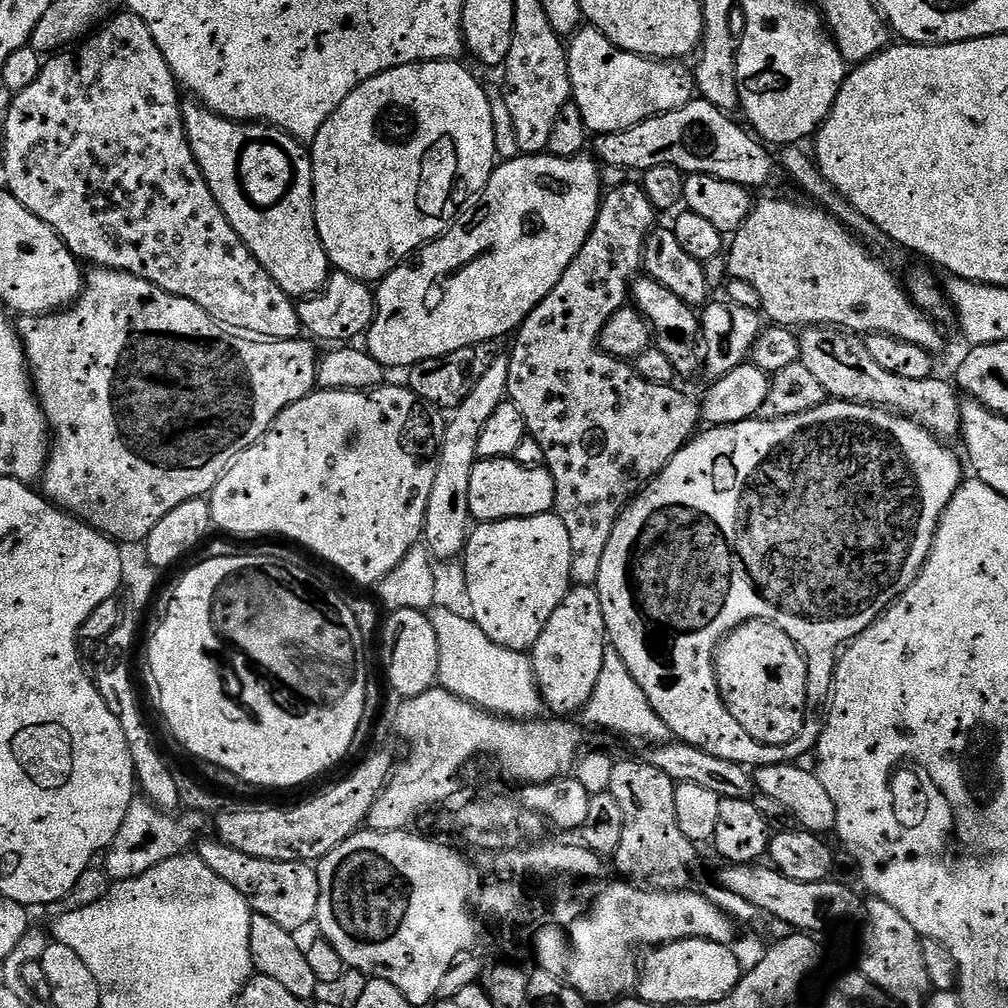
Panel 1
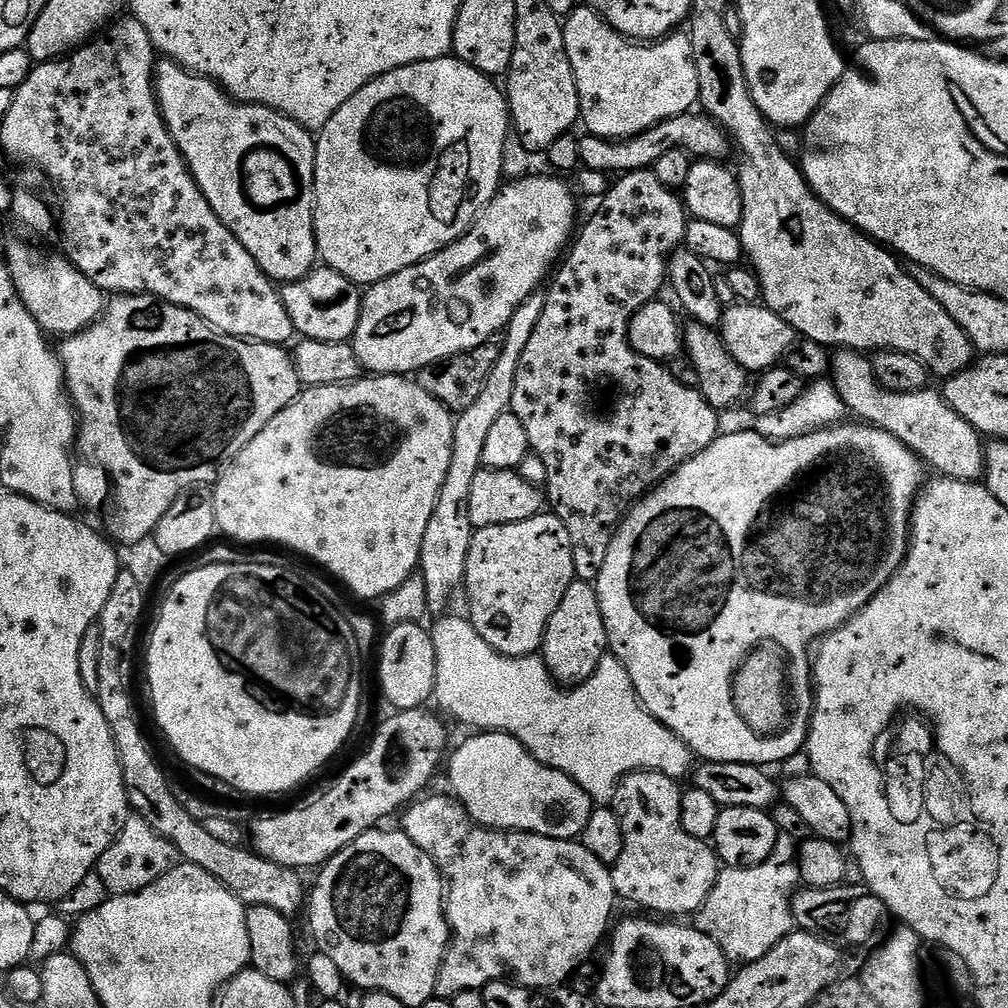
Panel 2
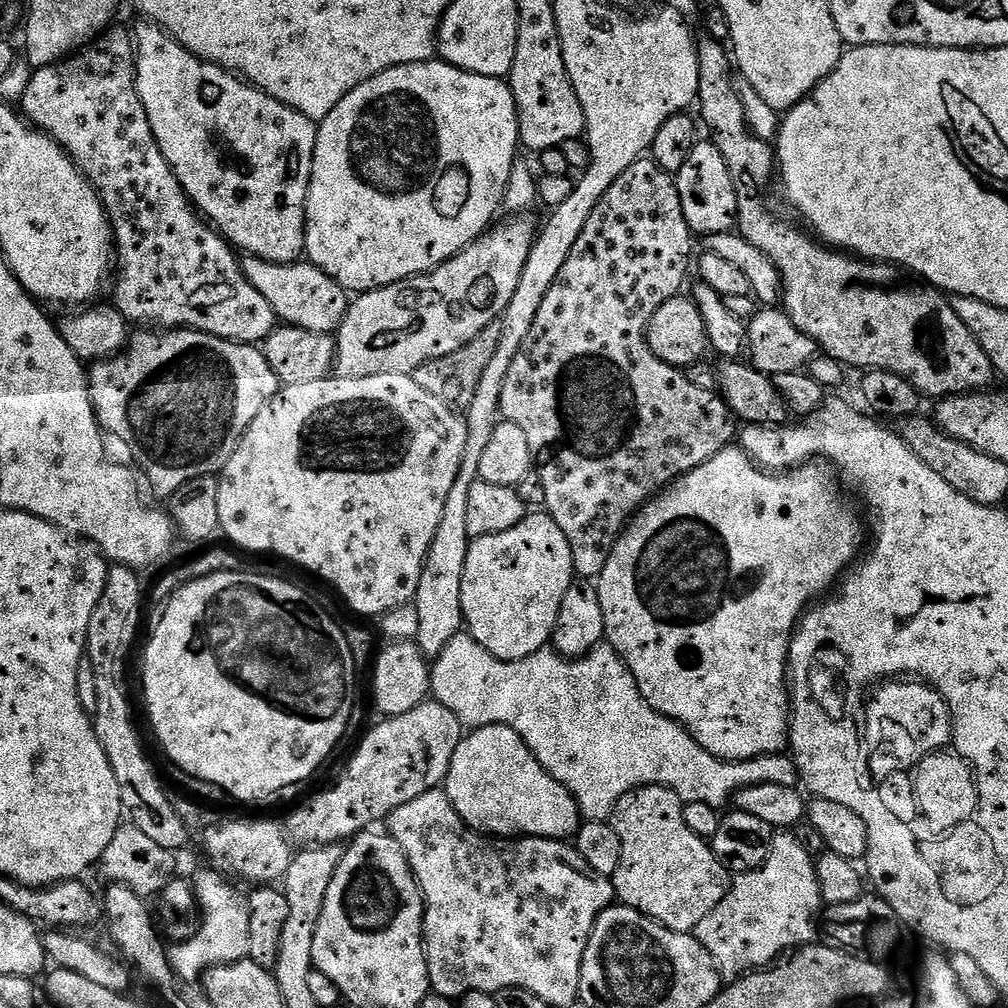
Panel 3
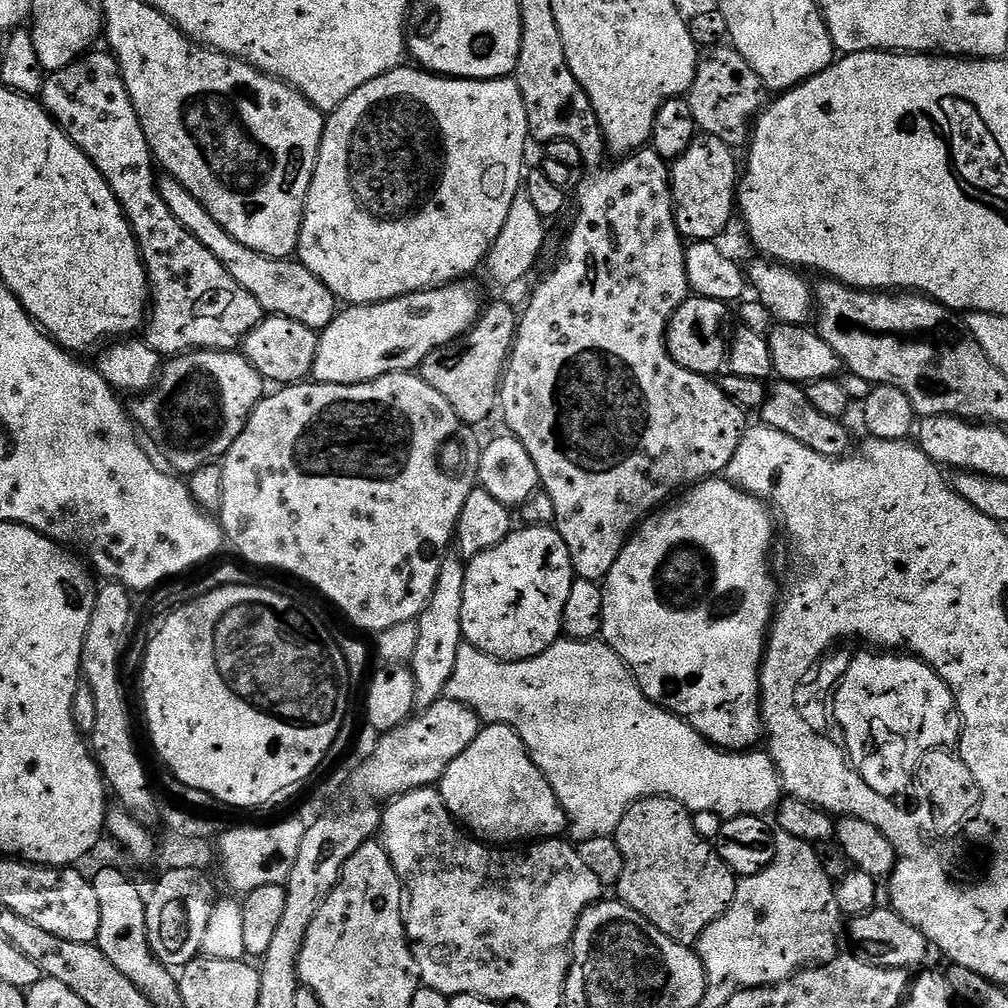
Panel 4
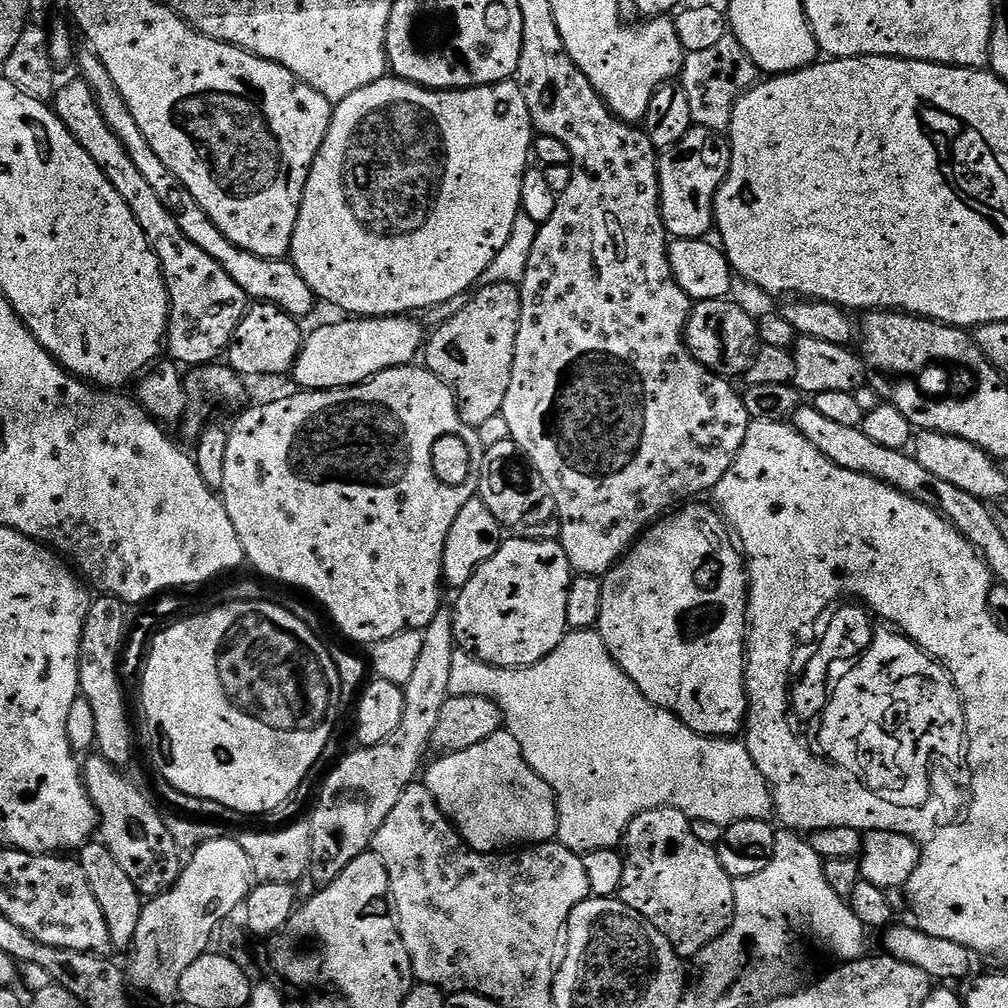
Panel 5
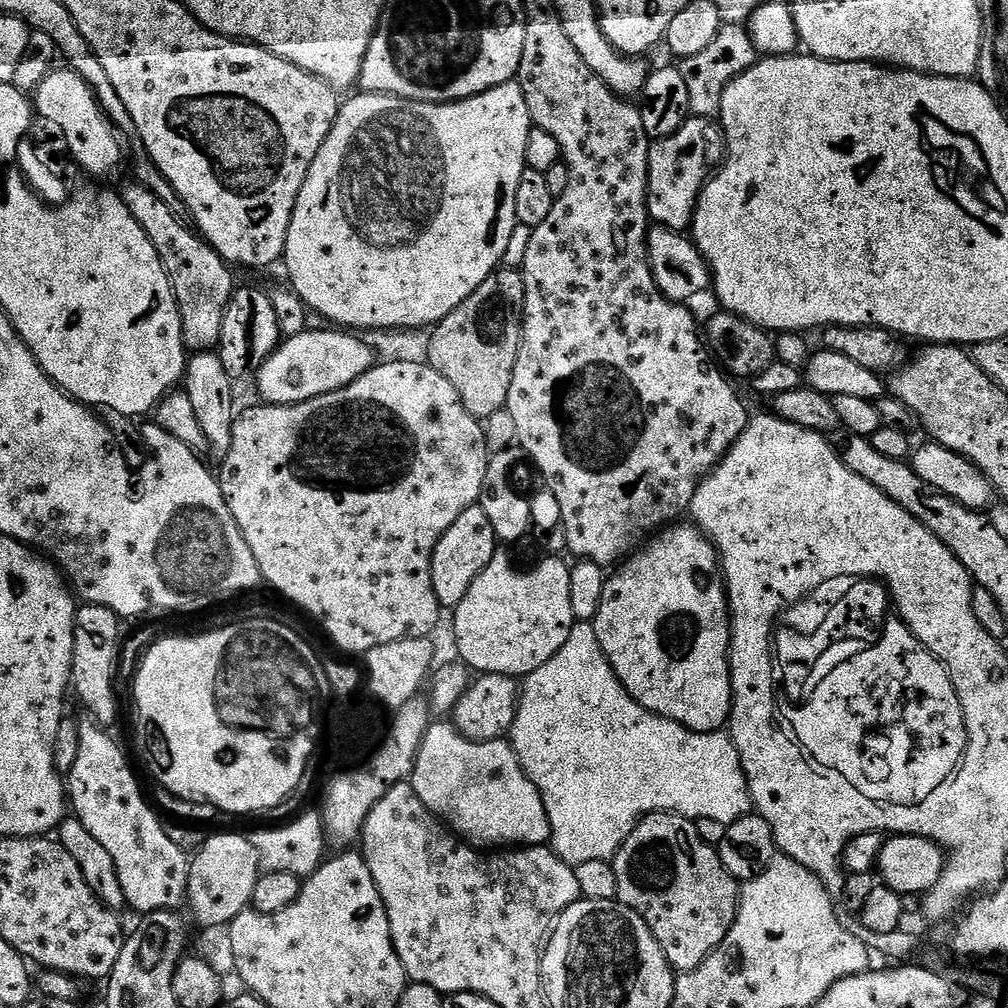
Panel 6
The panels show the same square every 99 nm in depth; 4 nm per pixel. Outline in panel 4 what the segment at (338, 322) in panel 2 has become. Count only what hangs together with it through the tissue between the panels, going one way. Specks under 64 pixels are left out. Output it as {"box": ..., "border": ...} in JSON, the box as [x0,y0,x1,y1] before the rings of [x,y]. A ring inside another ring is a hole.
{"box":[156,175,338,334],"border":[[[161,175],[157,179],[156,188],[160,191],[162,202],[166,202],[166,210],[170,210],[170,214],[174,214],[174,218],[178,218],[178,222],[182,222],[182,226],[186,226],[186,230],[194,234],[194,238],[198,238],[198,242],[202,242],[202,246],[206,246],[206,250],[218,258],[218,262],[222,262],[222,266],[226,266],[226,274],[230,274],[230,278],[234,278],[242,290],[258,298],[265,313],[294,318],[294,322],[310,326],[317,334],[330,326],[338,311],[337,298],[330,290],[326,290],[318,278],[314,278],[314,274],[310,274],[310,270],[306,270],[299,259],[270,258],[258,254],[258,250],[250,250],[250,246],[242,246],[238,238],[226,234],[226,230],[214,222],[211,214],[198,203],[194,194],[190,194],[190,190],[186,190],[186,186],[182,186],[182,182],[170,175]]]}

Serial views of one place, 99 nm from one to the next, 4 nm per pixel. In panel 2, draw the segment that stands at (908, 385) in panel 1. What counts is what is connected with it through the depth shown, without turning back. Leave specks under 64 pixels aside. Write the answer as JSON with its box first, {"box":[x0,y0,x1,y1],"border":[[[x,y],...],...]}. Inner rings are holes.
{"box":[830,350,985,484],"border":[[[840,350],[830,360],[830,380],[849,413],[857,421],[870,424],[886,434],[894,434],[912,453],[941,477],[967,484],[984,479],[985,441],[980,433],[946,402],[939,391],[891,392],[882,387],[872,372],[867,355]]]}

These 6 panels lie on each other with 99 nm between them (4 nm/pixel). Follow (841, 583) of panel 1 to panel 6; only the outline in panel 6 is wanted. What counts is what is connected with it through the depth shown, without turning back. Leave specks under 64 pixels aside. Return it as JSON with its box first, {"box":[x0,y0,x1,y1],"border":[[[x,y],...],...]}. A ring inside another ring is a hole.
{"box":[591,522,732,732],"border":[[[676,522],[657,531],[643,547],[633,552],[613,571],[617,571],[613,576],[611,573],[605,579],[602,602],[598,606],[596,619],[591,623],[598,634],[598,646],[602,646],[614,674],[618,674],[622,686],[626,686],[628,693],[642,706],[646,706],[646,710],[670,718],[695,732],[719,732],[729,723],[732,715],[732,667],[728,661],[732,641],[732,618],[728,611],[728,593],[724,587],[724,574],[716,545],[696,527],[695,523],[684,523]]]}

